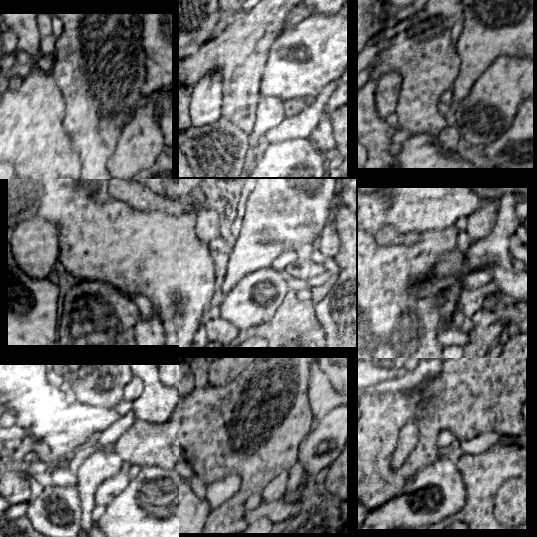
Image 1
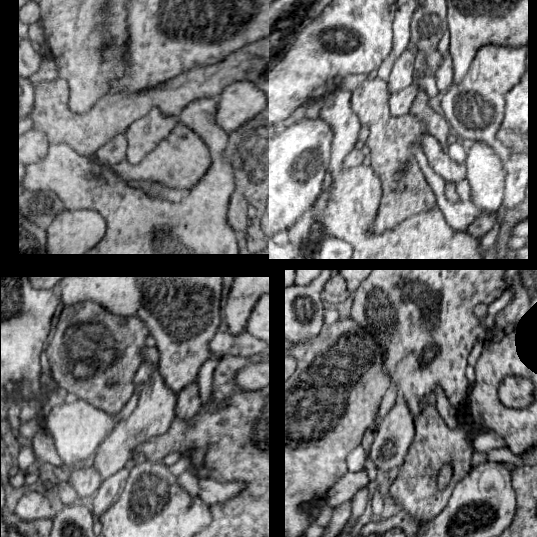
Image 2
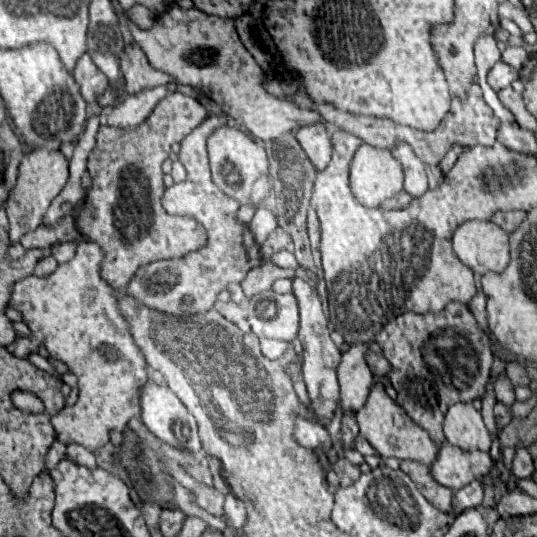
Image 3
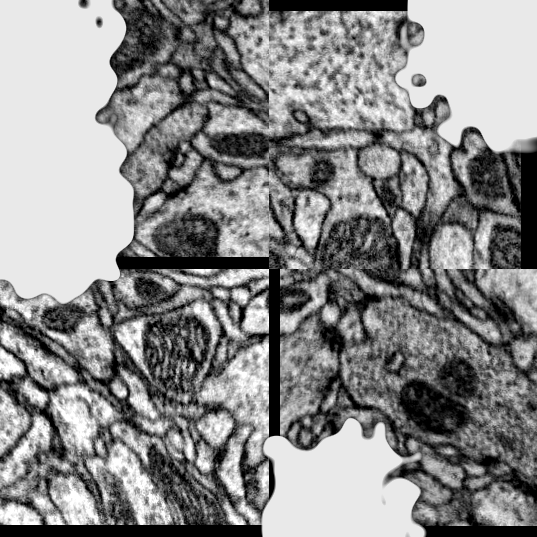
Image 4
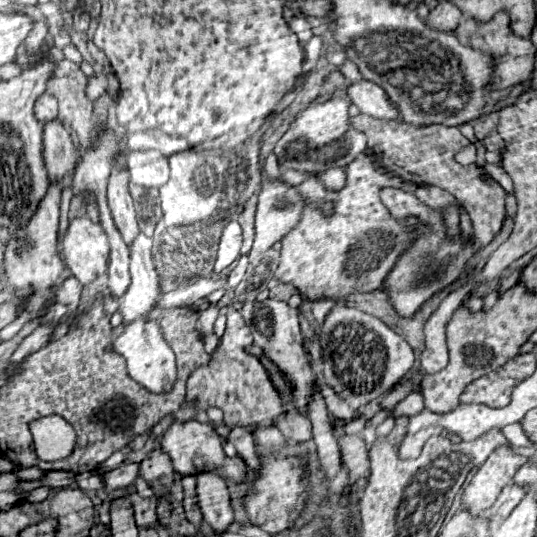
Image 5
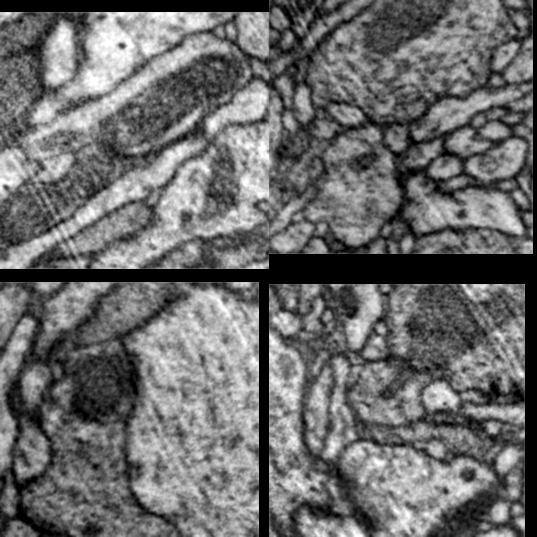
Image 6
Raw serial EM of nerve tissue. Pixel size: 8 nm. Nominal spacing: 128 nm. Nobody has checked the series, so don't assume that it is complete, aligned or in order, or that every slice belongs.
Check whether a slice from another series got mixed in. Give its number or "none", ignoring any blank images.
6

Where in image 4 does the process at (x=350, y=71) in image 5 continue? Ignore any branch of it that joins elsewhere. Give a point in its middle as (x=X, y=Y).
(x=170, y=71)

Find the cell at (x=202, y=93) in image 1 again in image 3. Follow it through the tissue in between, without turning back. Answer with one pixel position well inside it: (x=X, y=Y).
(x=313, y=137)

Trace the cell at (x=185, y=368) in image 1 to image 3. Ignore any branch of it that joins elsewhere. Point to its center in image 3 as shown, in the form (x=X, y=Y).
(x=349, y=432)

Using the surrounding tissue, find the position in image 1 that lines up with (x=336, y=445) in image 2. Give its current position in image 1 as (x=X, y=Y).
(x=286, y=435)

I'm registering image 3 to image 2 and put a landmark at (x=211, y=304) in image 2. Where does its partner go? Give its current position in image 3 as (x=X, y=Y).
(x=333, y=304)

